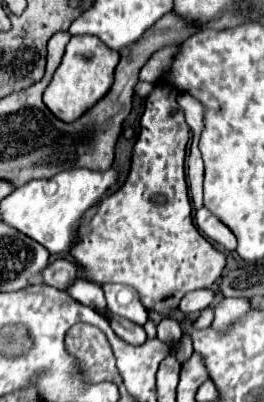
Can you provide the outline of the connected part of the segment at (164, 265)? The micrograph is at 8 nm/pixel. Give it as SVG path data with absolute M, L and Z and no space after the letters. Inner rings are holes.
M157 86L149 94L145 112L141 116L141 132L133 148L131 172L125 184L117 192L104 196L103 200L99 201L95 216L91 218L91 234L81 236L81 240L73 246L71 252L77 264L83 268L87 280L99 282L101 286L109 282L129 284L139 292L145 308L161 316L169 316L171 312L175 312L179 308L181 298L187 292L211 288L225 268L225 254L219 252L211 242L207 242L193 224L193 208L185 171L187 142L189 142L189 126L185 124L183 112L175 102L175 92L171 92L165 86ZM155 194L167 196L167 202L163 206L153 204L151 196Z

